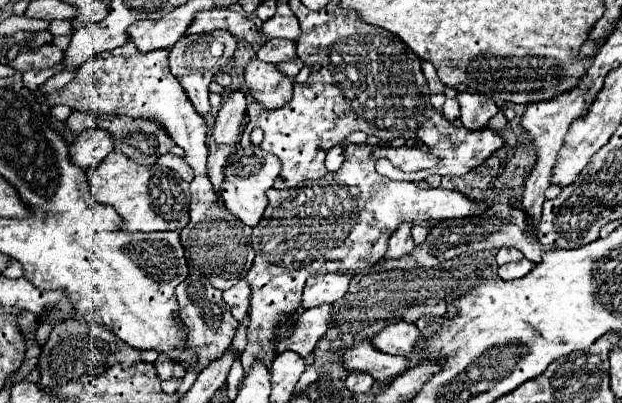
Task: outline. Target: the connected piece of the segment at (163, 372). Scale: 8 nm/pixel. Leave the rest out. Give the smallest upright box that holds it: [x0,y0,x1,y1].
[156,353,186,379]

